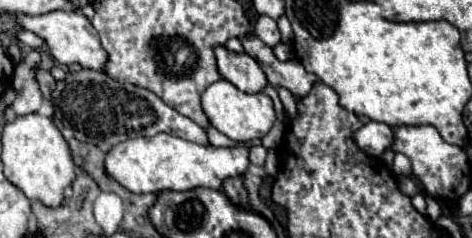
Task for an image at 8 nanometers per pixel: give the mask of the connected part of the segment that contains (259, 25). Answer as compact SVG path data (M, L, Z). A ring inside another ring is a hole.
M258 16L256 22L256 36L270 48L274 48L276 44L280 44L280 30L276 20L268 18L268 16Z

